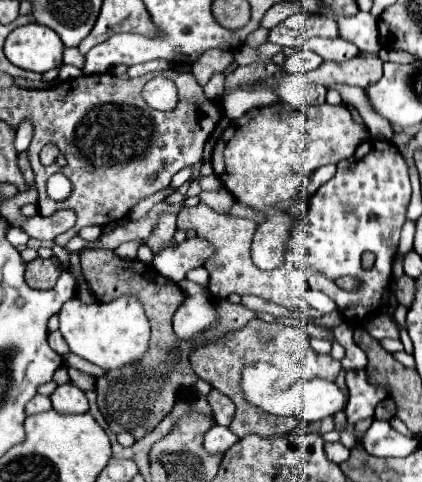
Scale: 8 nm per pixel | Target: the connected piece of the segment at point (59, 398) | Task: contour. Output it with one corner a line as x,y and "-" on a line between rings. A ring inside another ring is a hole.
70,382
58,386
54,390
54,394
50,396
50,400
52,400
52,408
60,414
84,414
84,412
88,412
88,400
86,400
84,392

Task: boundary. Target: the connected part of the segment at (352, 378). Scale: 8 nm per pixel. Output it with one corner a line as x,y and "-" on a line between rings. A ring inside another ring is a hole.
348,370
346,388
348,388
348,404
344,414
348,424
374,418
374,408
384,400
384,392
376,392
376,388
368,384
364,370

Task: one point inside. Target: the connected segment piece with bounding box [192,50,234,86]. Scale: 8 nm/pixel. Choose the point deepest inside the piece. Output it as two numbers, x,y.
213,61

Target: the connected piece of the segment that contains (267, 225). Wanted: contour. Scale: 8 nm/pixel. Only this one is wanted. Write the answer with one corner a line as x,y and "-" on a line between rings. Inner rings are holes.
286,104
252,108
224,130
212,152
211,164
220,182
238,202
266,214
266,222
258,224
252,242
252,262
260,270
282,266
290,246
290,234
298,222
298,216
288,216
274,208
274,204
294,198
300,186
310,180
320,166
350,158
356,146
366,138
368,130
352,118
344,104
306,106
306,112

